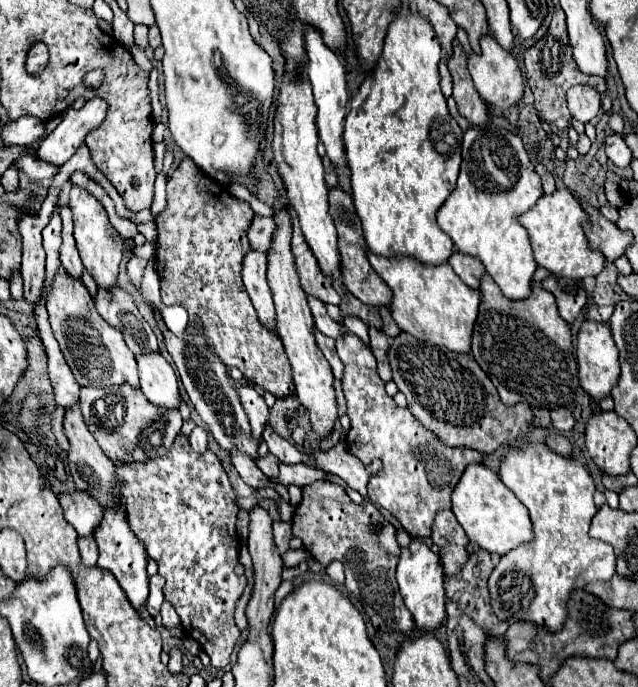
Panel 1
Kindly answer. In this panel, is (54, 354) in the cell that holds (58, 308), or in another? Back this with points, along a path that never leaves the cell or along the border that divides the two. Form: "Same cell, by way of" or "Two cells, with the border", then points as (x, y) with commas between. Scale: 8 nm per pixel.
Two cells, with the border (46, 293), (46, 309), (53, 336), (57, 339), (59, 348), (80, 387)

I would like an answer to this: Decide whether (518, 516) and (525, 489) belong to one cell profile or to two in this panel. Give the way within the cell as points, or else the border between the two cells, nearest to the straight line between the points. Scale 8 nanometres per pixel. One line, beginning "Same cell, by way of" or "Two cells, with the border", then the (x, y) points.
Two cells, with the border (498, 472), (503, 484), (527, 507), (533, 529), (533, 539), (530, 542), (521, 544), (518, 548), (501, 556)

